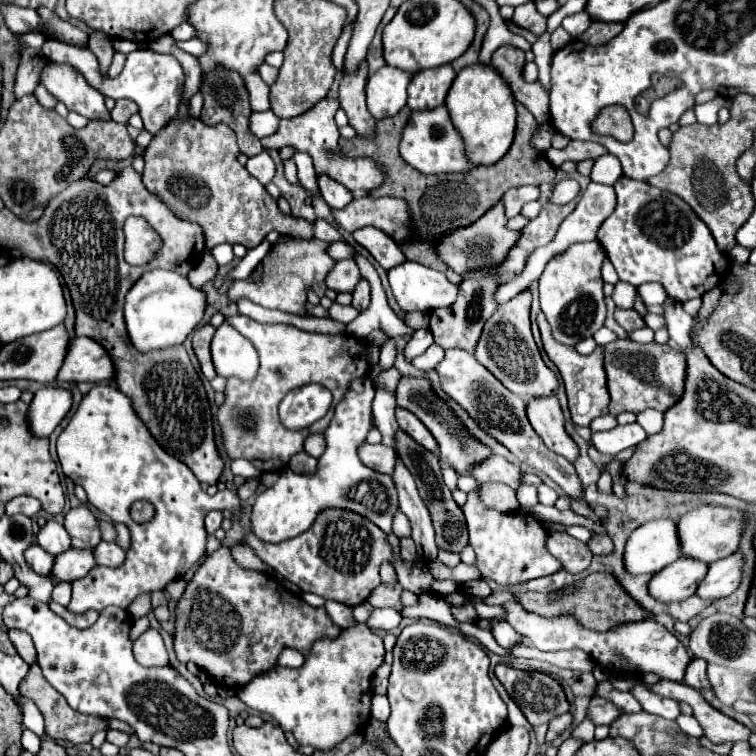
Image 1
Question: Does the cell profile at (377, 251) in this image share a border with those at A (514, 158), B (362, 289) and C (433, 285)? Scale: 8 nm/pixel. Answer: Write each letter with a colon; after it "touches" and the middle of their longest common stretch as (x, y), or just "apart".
A: touches (402, 252)
B: apart
C: touches (398, 266)

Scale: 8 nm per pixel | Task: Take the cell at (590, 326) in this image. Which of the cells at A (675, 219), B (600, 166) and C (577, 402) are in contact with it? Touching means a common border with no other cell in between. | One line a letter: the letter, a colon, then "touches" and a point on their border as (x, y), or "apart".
A: touches (602, 247)
B: apart
C: touches (551, 332)

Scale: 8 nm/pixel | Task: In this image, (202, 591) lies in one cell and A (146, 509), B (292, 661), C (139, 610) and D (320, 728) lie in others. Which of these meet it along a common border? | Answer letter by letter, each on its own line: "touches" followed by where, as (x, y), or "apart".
A: apart
B: touches (293, 649)
C: apart
D: touches (255, 676)

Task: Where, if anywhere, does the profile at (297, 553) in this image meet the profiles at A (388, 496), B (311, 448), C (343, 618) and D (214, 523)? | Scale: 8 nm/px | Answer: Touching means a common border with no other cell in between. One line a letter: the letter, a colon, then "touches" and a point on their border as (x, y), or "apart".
A: touches (314, 523)
B: apart
C: touches (341, 602)
D: apart

